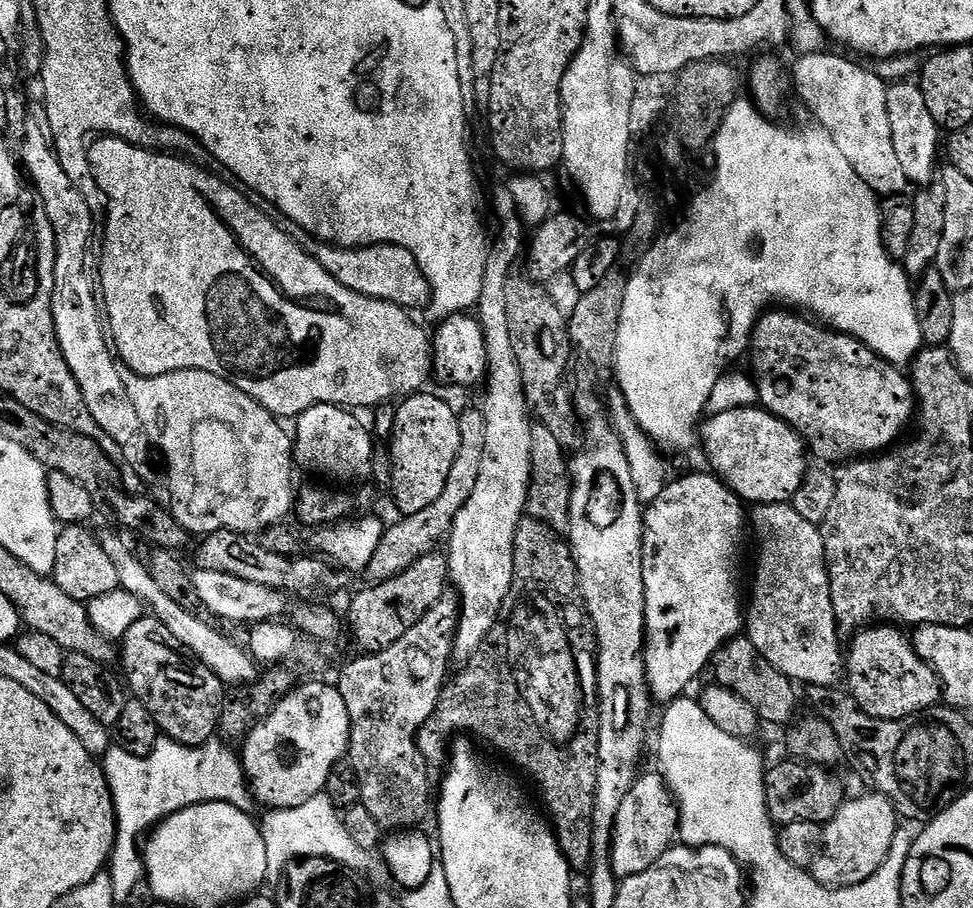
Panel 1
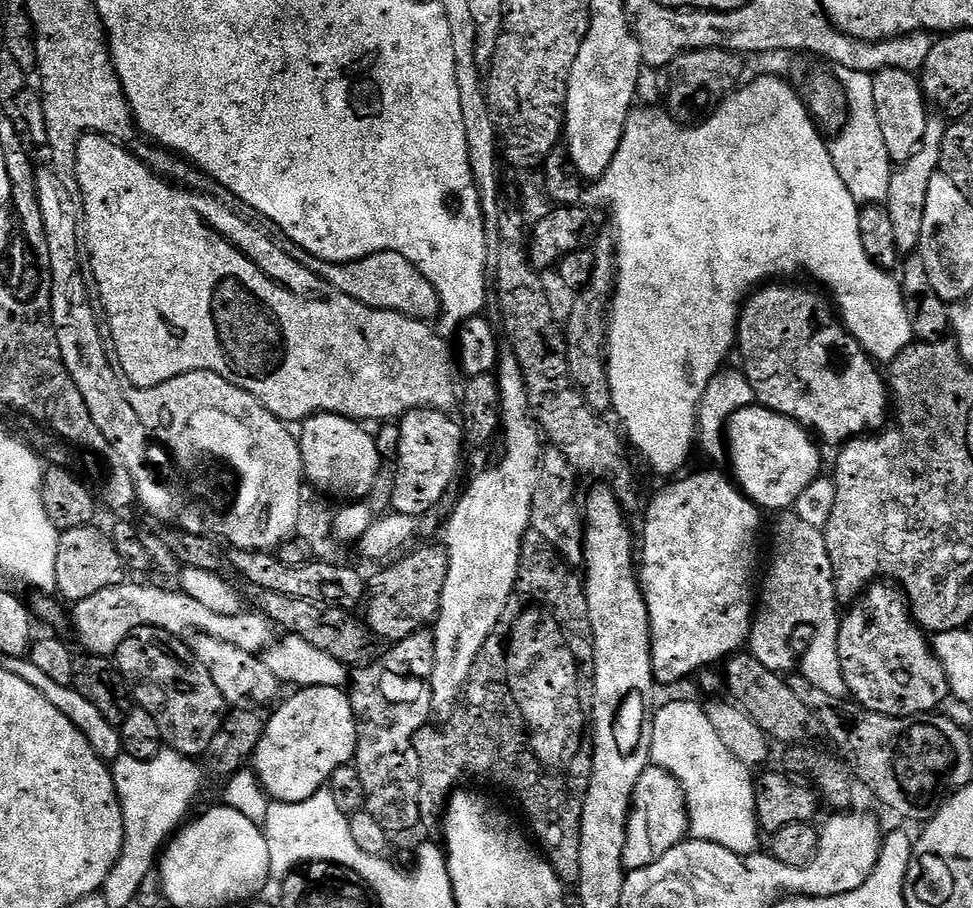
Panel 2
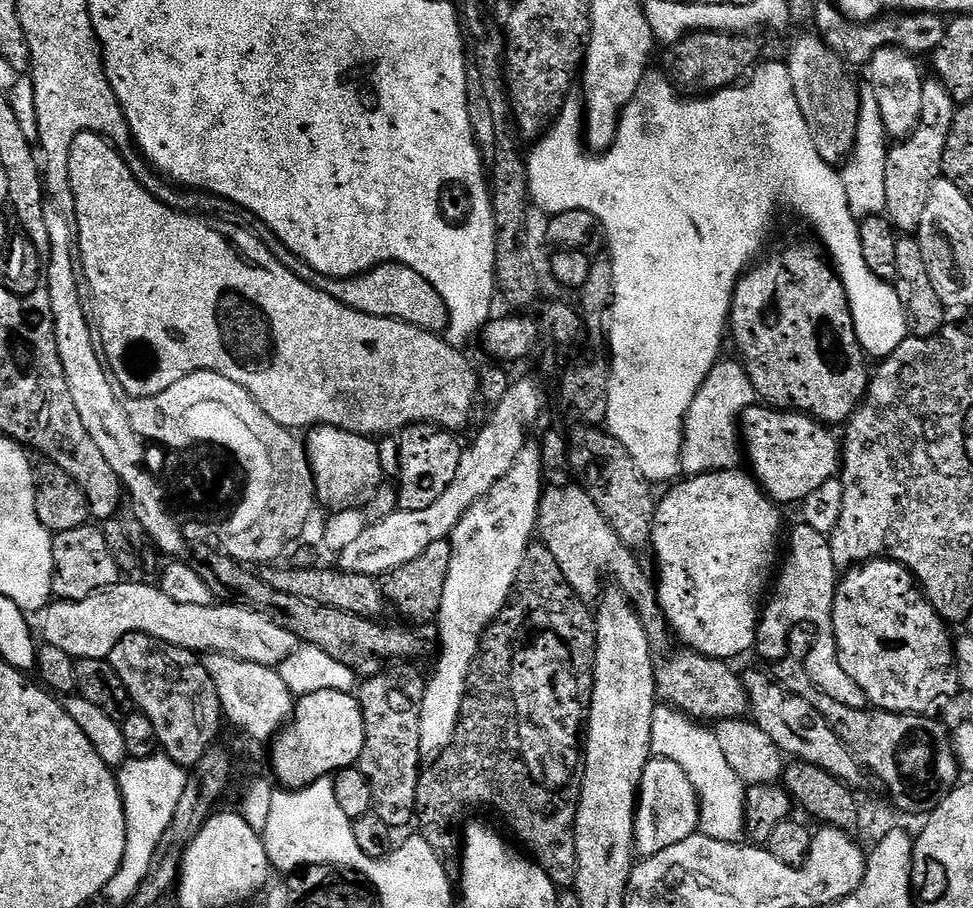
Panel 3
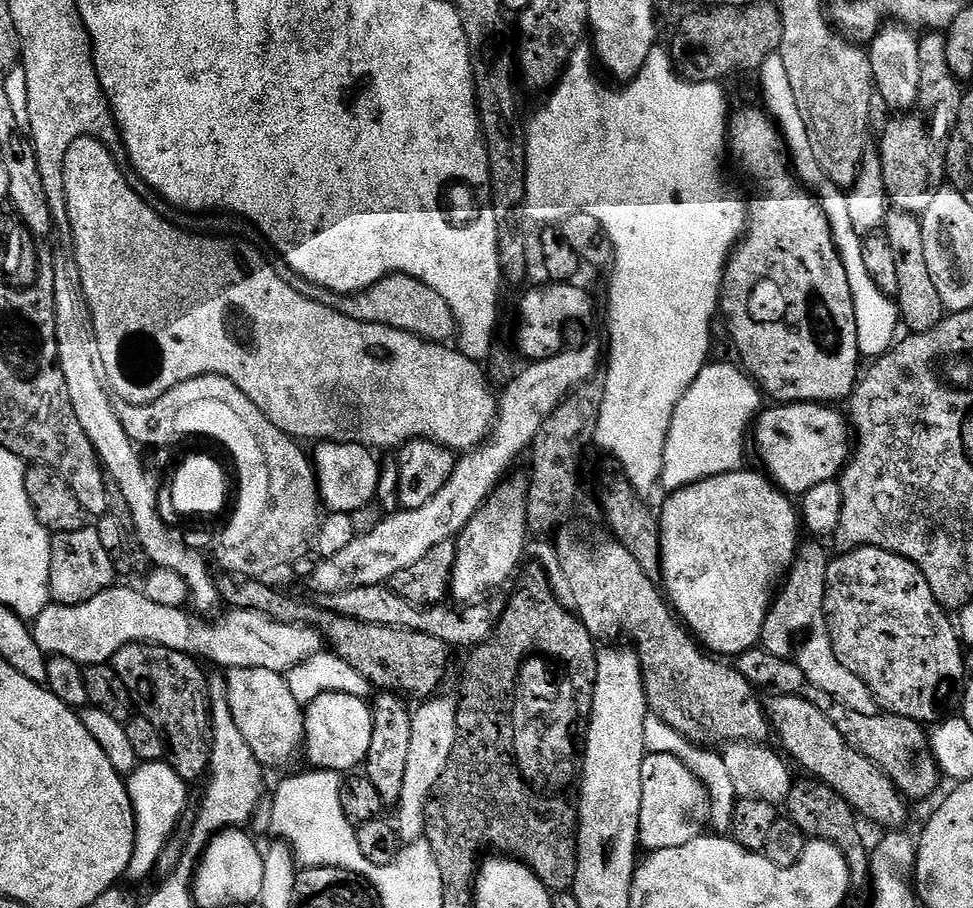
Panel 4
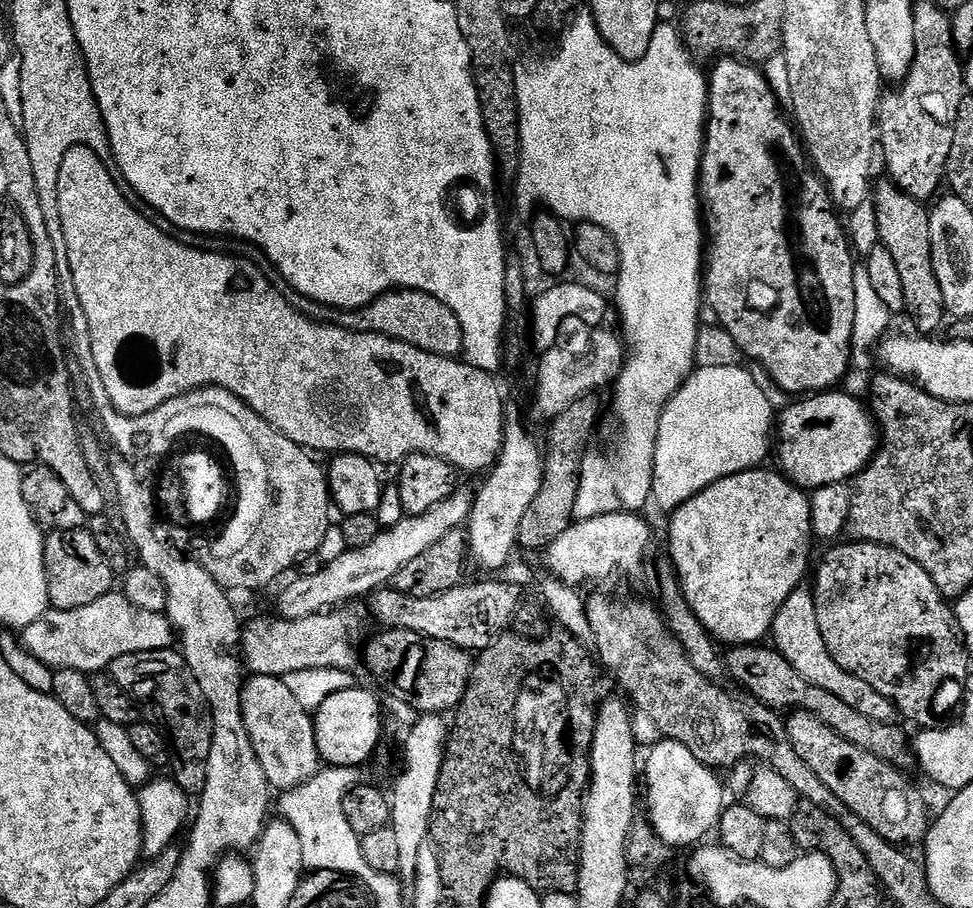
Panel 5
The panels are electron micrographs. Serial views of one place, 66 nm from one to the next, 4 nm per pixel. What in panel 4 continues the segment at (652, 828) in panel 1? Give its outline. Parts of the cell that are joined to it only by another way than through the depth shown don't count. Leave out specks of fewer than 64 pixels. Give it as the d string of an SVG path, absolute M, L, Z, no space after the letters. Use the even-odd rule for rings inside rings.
M670 754L645 755L642 762L641 849L648 848L649 853L654 853L694 842L694 838L705 835L711 814L712 803L704 784L682 761Z

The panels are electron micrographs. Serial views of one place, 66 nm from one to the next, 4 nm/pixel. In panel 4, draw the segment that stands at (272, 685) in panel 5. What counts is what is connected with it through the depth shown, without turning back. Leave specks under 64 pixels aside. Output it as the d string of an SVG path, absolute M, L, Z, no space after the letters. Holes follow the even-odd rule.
M229 668L226 683L234 722L242 738L246 738L246 746L254 750L254 758L258 758L260 767L265 770L284 768L296 759L301 759L304 751L305 709L298 698L294 698L287 679L274 670Z

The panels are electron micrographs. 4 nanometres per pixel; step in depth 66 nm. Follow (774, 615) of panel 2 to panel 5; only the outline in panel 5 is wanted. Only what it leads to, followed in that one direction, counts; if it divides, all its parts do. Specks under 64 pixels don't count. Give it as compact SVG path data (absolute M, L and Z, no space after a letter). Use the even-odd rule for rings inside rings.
M811 587L796 588L794 594L782 602L782 610L778 610L772 623L770 640L776 651L786 658L786 662L790 662L790 666L794 666L794 670L798 670L798 674L802 674L802 678L806 678L806 682L818 686L818 690L826 690L826 694L834 694L834 698L842 698L850 710L858 710L858 714L874 718L874 722L879 724L891 724L897 719L898 713L890 698L882 698L874 686L842 670L842 666L834 662L830 650L826 650L826 642L822 642L822 630L818 630L818 612L814 610Z

